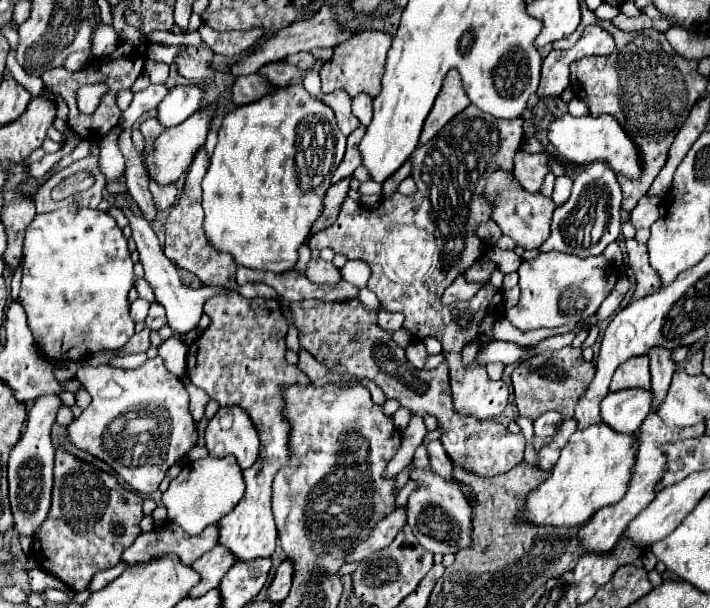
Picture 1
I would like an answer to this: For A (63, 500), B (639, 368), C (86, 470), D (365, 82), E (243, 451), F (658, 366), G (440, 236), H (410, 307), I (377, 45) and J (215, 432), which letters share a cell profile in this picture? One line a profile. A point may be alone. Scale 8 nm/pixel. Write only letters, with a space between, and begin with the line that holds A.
A C
B
D I
E J
F
G H

